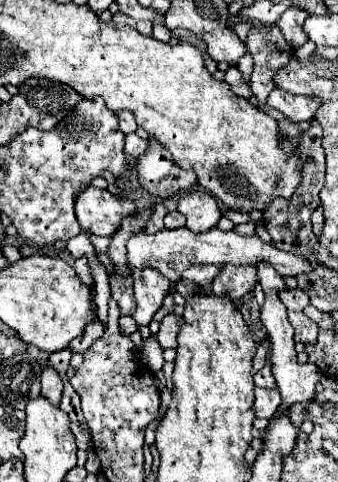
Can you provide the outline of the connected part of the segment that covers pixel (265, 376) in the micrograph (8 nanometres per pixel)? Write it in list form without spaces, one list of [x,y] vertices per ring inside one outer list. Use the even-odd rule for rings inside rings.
[[[269,363],[259,373],[255,373],[255,385],[263,387],[263,389],[273,389],[275,387],[275,379],[271,375],[271,365]]]

